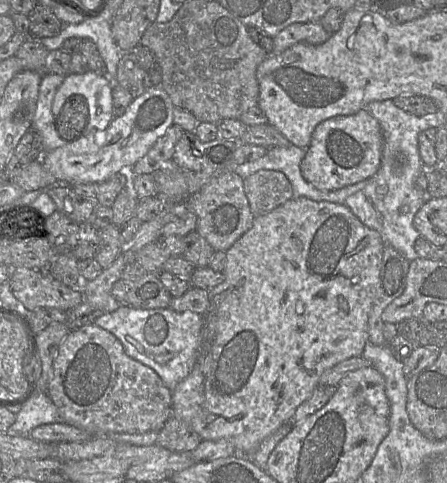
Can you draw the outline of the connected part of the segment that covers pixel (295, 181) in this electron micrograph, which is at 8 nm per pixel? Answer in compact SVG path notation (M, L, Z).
M293 144L285 147L268 148L263 157L236 166L234 172L245 179L263 169L280 171L291 183L293 197L305 197L314 201L328 201L337 204L344 204L349 196L366 186L367 180L363 180L337 190L318 190L308 183L301 174L300 163L305 156L305 151L306 149Z

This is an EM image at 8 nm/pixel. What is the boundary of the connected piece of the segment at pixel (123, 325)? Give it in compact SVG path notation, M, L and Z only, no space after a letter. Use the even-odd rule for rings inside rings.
M120 305L112 312L99 315L94 323L117 337L129 357L153 369L173 391L195 365L202 340L204 318L189 310L177 312L169 307L137 309Z

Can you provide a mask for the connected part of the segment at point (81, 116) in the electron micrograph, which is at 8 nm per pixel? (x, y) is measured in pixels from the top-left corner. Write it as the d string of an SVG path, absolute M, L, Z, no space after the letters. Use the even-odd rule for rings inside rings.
M72 94L67 97L55 116L55 126L59 136L68 142L80 138L89 124L89 117L84 94Z

